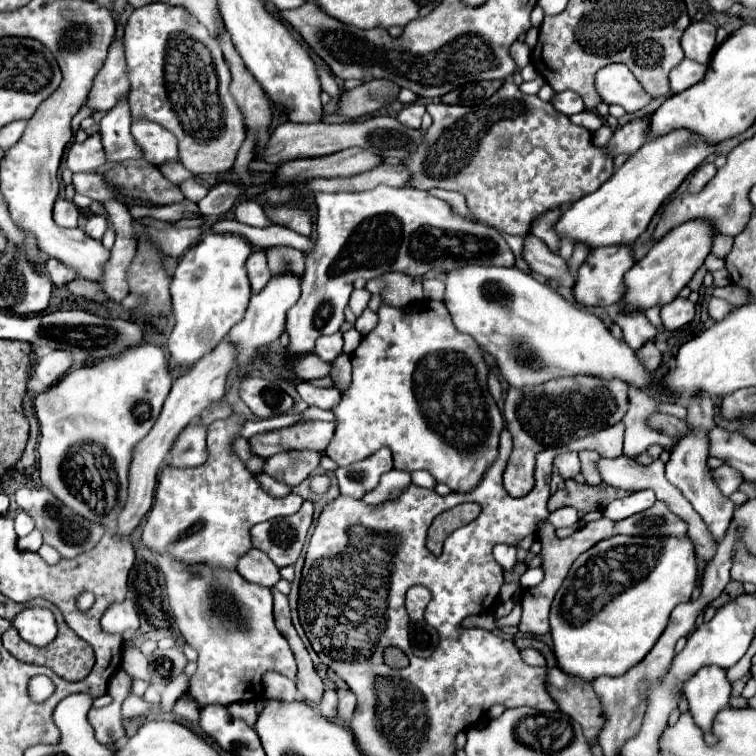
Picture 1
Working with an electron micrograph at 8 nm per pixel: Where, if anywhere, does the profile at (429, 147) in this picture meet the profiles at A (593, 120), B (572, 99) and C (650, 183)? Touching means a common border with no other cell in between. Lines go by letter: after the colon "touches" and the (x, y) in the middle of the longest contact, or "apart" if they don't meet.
A: touches (581, 126)
B: touches (559, 110)
C: touches (594, 190)

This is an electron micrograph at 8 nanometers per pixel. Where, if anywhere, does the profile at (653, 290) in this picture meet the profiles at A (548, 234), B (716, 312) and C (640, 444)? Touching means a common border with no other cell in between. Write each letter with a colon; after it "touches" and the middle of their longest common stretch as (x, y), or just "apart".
A: apart
B: apart
C: apart

